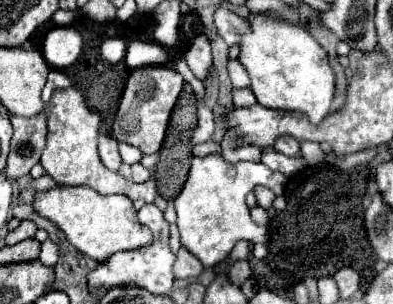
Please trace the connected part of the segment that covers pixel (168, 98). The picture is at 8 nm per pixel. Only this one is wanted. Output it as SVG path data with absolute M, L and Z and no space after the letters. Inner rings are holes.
M140 67L138 71L134 71L126 81L126 89L116 111L112 123L112 137L118 143L138 147L146 155L156 153L162 147L170 113L182 91L182 85L182 75L174 67Z

